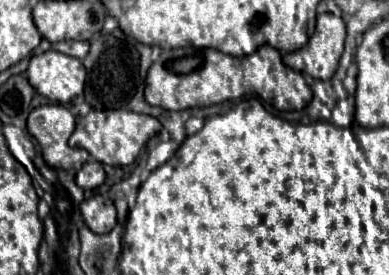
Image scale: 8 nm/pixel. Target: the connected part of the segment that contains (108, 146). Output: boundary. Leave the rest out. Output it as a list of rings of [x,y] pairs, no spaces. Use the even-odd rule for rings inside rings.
[[[90,110],[84,118],[78,118],[76,130],[70,136],[70,146],[88,150],[102,164],[128,166],[138,158],[144,144],[160,130],[162,124],[146,114],[138,114],[132,110]]]

